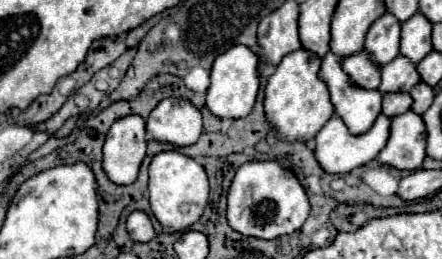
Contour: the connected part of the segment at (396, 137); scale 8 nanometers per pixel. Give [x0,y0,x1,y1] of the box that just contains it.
[378,109,426,171]

